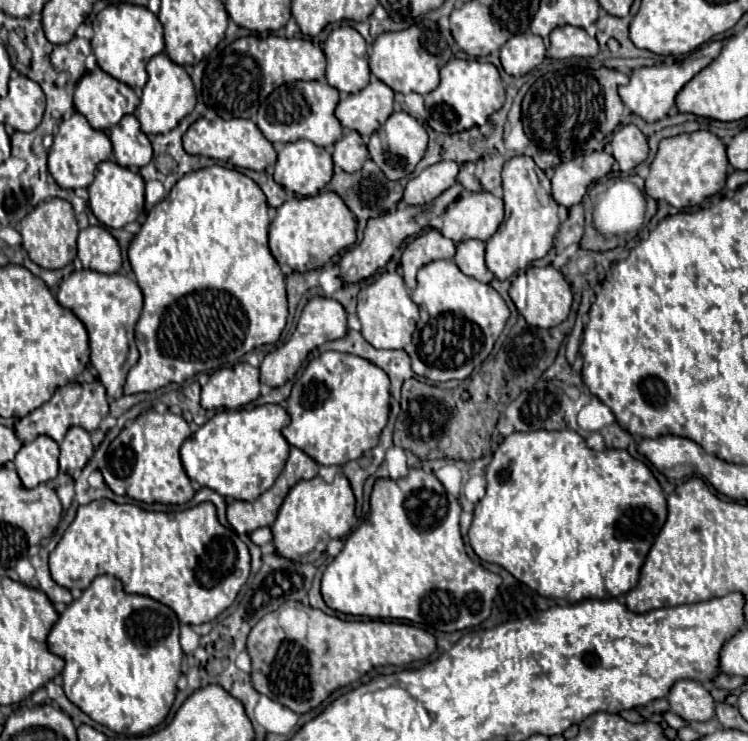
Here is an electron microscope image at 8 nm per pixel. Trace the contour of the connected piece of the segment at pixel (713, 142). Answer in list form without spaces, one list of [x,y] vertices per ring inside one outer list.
[[[694,131],[668,137],[660,141],[658,153],[650,165],[650,175],[646,177],[646,195],[652,199],[664,199],[672,207],[694,207],[704,199],[716,195],[726,185],[728,157],[726,145],[712,131]]]

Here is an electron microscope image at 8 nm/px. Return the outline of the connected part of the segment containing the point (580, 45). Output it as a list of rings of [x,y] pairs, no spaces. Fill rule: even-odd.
[[[564,25],[550,33],[548,57],[566,59],[566,57],[594,57],[598,53],[598,41],[590,37],[584,29],[574,29]]]

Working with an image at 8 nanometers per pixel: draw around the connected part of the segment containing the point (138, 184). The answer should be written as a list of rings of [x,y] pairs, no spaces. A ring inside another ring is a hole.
[[[102,161],[96,169],[96,177],[88,187],[90,209],[100,223],[110,229],[122,229],[124,225],[136,221],[144,211],[144,179],[140,173],[132,173],[114,161]]]

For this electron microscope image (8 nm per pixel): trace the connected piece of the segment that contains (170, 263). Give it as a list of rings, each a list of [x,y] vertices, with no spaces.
[[[212,165],[212,167],[204,167],[200,171],[192,171],[186,173],[168,193],[168,197],[164,201],[160,201],[146,217],[146,223],[142,225],[142,229],[138,231],[138,235],[132,239],[130,249],[128,249],[128,259],[132,265],[132,271],[136,275],[136,281],[144,293],[144,307],[140,313],[140,319],[136,323],[136,331],[134,331],[134,341],[138,345],[140,351],[140,359],[138,363],[130,369],[128,379],[124,383],[124,395],[134,395],[140,391],[156,391],[168,383],[182,383],[184,379],[196,375],[198,371],[212,371],[212,369],[222,369],[222,367],[232,367],[236,365],[246,353],[250,353],[252,349],[266,345],[266,343],[274,343],[278,341],[284,325],[286,325],[286,317],[288,317],[288,303],[286,303],[286,281],[284,281],[284,273],[278,265],[278,261],[272,257],[270,249],[268,249],[268,225],[270,225],[270,217],[268,217],[268,203],[266,197],[262,193],[262,189],[244,173],[236,171],[236,169],[228,169],[228,167],[220,167],[220,165]]]

